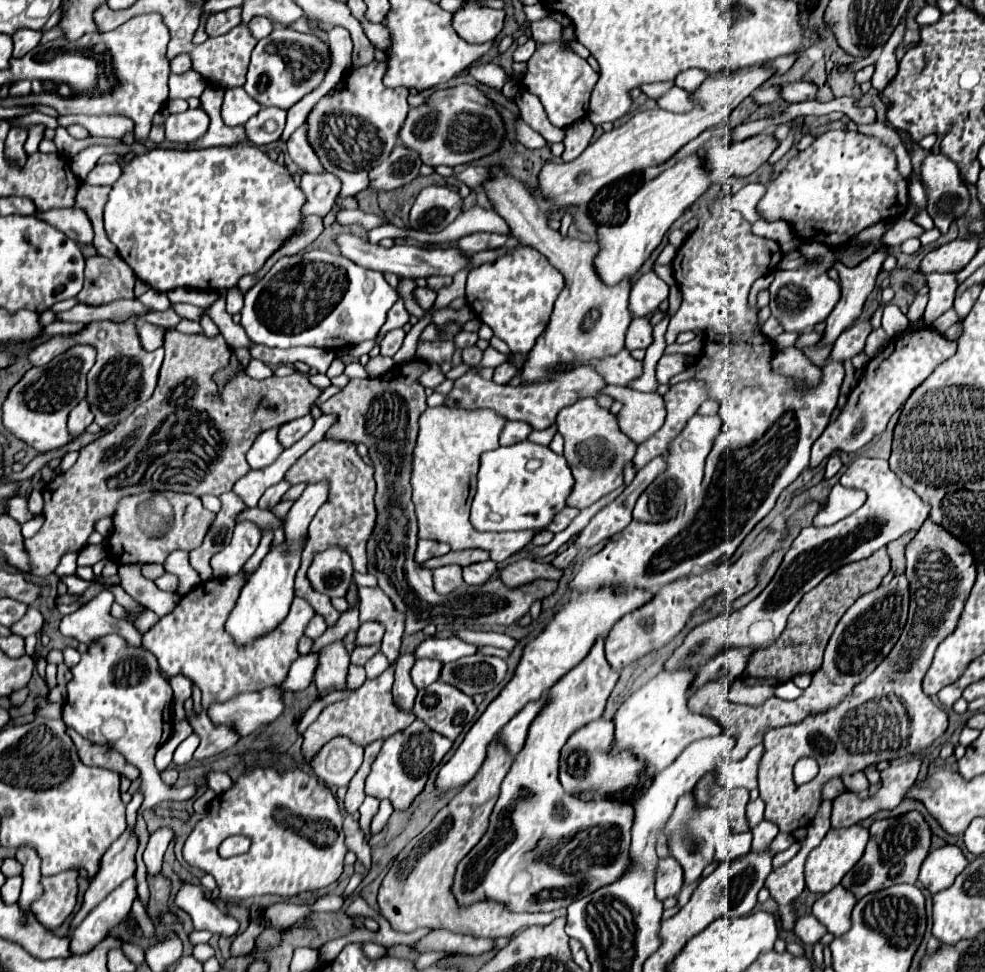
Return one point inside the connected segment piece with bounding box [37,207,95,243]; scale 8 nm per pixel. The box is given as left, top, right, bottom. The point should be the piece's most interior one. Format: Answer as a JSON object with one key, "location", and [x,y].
{"location":[74,222]}

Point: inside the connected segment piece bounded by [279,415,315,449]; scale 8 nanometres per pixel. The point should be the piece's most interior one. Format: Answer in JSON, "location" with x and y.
{"location":[291,432]}

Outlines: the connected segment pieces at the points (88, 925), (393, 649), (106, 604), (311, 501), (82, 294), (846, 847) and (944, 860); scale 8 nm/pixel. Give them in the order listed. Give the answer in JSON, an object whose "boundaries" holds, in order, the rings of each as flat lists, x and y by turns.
{"boundaries":[[[133,877,121,883,113,893,109,893,99,903,99,907,91,915,87,915,87,919,73,931,69,945,71,955,85,955,97,943,101,943,109,935,109,931,127,917,135,897,137,883]],[[359,587,359,619,377,621,385,627,381,651,385,653,389,663,393,663,400,654,405,617,395,611,393,603,379,587]],[[97,595,89,603,81,605,75,613,69,613,61,619,61,633,65,637,75,637,85,645,101,635,117,633,125,637,129,645,141,645,141,633,129,621,115,619,111,615,111,605,111,595]],[[315,483,315,485,307,485,307,489,301,493,301,497,293,503,293,507,289,509,287,517,285,517,285,539,289,541,301,541,307,535,307,527,313,519,313,515,317,513,317,509,325,503,327,499,327,483]],[[93,255,85,259,85,285,77,295,79,303,105,305,117,299,133,299,133,269,119,255,107,259]],[[851,825,845,829,829,829,829,833,823,837,821,845,815,847,805,861,805,885,807,885,807,889,813,893,831,891,843,879,843,875,861,859,865,845,867,845,867,839,869,839,869,831,861,825]],[[943,845,927,855,923,861,919,881,931,893,943,891,953,885,955,877,967,867,967,857,957,845]]]}

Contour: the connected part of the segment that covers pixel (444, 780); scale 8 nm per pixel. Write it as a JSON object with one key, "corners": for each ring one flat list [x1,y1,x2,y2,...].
{"corners":[[595,589,585,595,577,595,577,601,567,603,553,621,545,627,541,635,537,635,533,641,527,643,525,653,521,657,521,663,517,665,517,671,513,679,503,687,503,691,489,703,485,713,475,721,475,725,467,731,463,743,453,753,453,757,441,767,435,779,435,789,439,791,439,797,445,797,451,789,463,787,469,783,475,773,481,769,485,757,487,757,487,745,493,741,493,737,531,701,541,699,551,685,555,685,569,669,573,669,591,649,591,643,595,643,597,637,607,637,609,629,629,611,641,607,641,603,647,603,653,597,651,591,631,591,631,593,613,593,613,589]]}

